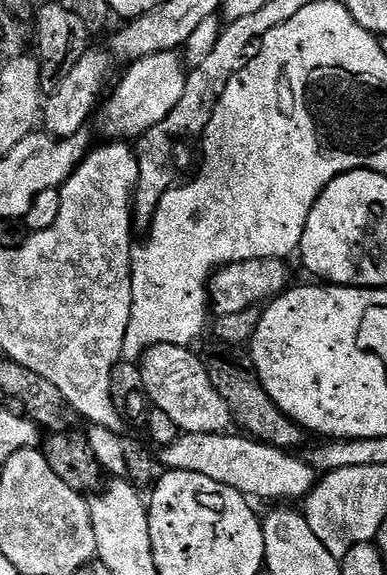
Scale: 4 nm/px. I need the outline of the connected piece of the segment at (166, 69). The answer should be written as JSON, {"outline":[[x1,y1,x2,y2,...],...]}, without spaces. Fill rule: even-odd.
{"outline":[[162,51,158,55,146,55,127,66,124,78,117,85,108,102,103,102,100,113,100,129,108,139,138,139,150,127,158,127,178,102,182,91,186,91,186,61,179,52]]}

